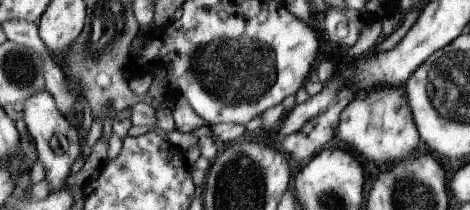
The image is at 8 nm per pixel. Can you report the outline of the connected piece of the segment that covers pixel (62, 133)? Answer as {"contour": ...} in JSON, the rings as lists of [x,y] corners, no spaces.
{"contour":[[[40,90],[34,92],[24,102],[24,118],[28,132],[32,134],[38,148],[38,158],[46,170],[46,182],[52,186],[52,192],[58,192],[68,186],[63,184],[66,177],[70,175],[70,167],[76,162],[80,154],[79,141],[74,127],[58,111],[54,98],[47,92]]]}

